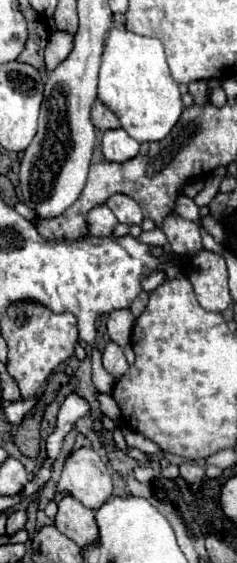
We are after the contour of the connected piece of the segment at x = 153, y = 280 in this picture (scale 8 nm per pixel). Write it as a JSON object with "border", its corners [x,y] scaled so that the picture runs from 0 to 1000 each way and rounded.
{"border":[[[667,476],[658,483],[633,483],[624,490],[608,490],[608,497],[599,497],[599,515],[608,515],[608,519],[641,519],[641,515],[667,512],[692,497],[700,497],[700,483],[692,483],[684,476]]]}

